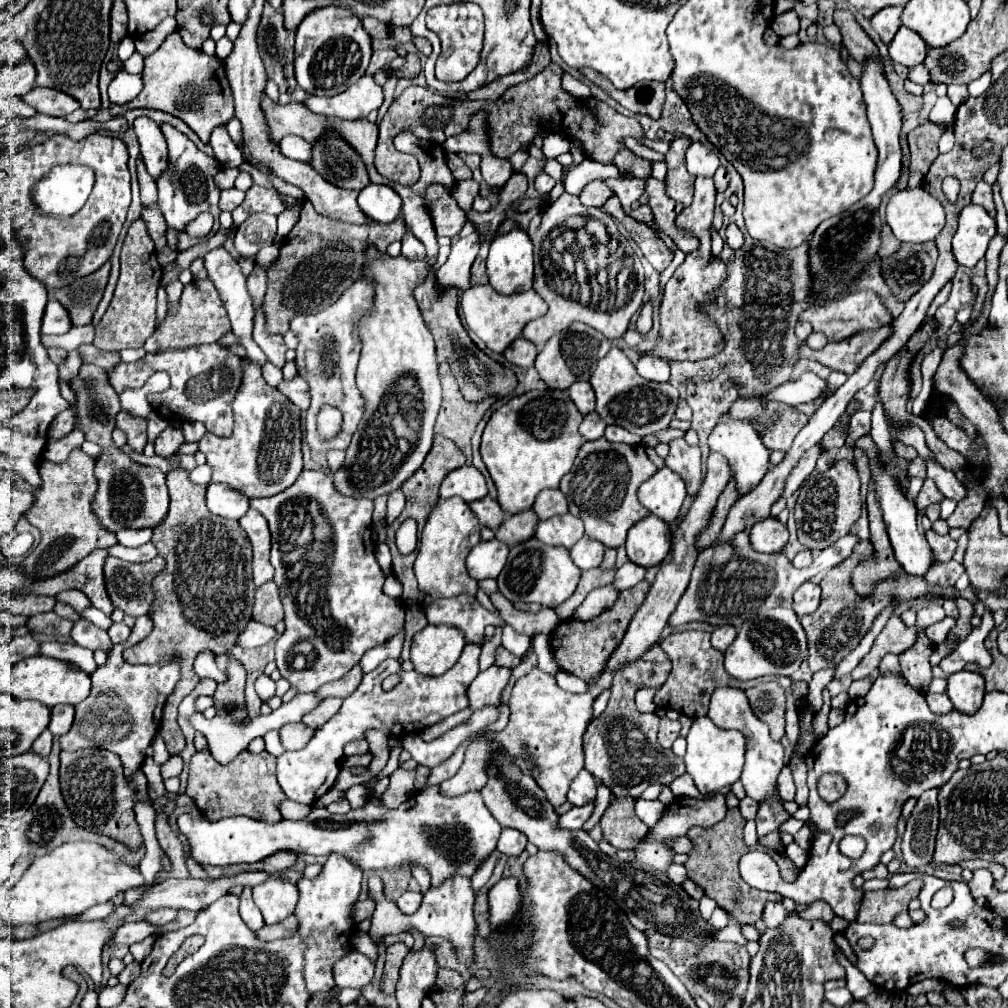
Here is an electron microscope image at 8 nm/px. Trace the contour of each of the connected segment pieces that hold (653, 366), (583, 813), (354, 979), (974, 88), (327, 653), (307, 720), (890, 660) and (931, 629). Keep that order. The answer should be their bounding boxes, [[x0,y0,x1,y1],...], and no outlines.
[[636,354,670,382],[558,802,594,830],[334,950,374,988],[968,72,990,96],[250,470,404,693],[302,698,342,729],[880,654,900,674],[926,618,956,644]]

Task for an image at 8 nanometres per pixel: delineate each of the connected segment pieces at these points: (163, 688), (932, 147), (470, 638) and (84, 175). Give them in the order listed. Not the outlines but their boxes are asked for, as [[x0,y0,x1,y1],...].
[[60,616,180,780],[908,122,944,186],[426,594,502,644],[32,164,94,218]]

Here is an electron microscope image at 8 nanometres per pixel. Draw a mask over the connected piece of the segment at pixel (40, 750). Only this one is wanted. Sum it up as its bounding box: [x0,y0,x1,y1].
[32,730,52,758]

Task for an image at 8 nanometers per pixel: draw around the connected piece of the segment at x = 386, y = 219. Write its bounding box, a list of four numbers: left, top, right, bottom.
[358,184,402,224]

